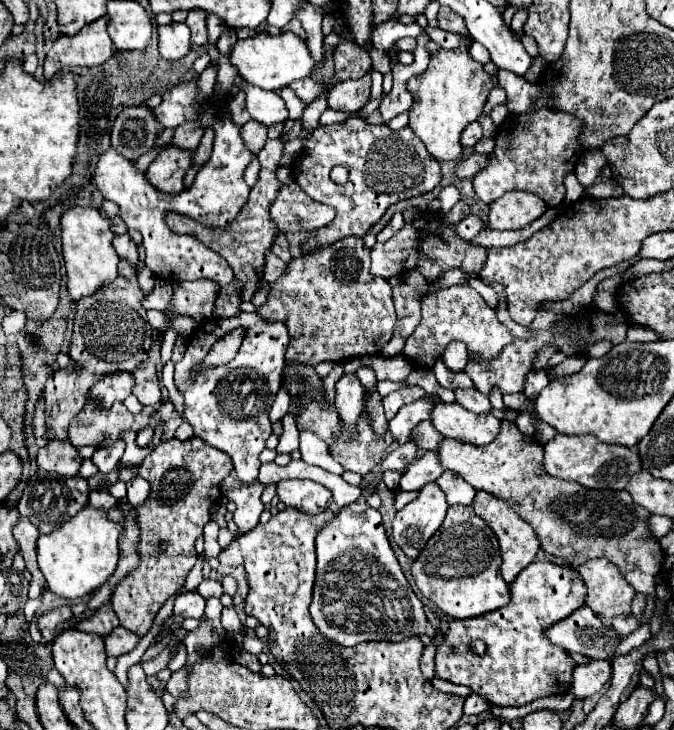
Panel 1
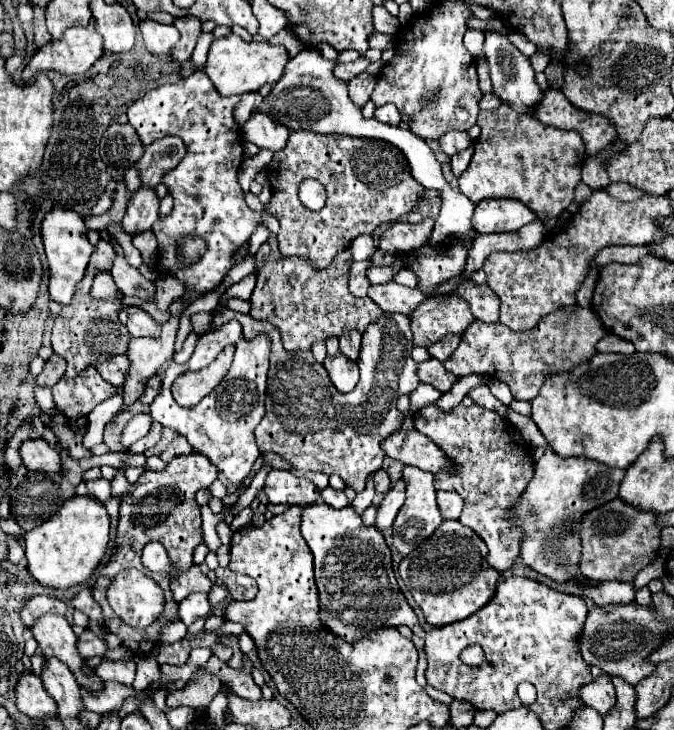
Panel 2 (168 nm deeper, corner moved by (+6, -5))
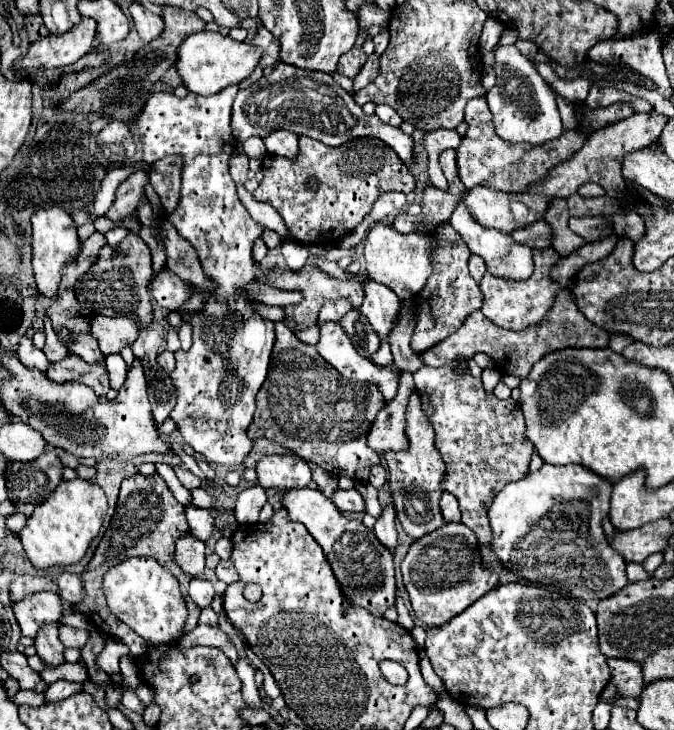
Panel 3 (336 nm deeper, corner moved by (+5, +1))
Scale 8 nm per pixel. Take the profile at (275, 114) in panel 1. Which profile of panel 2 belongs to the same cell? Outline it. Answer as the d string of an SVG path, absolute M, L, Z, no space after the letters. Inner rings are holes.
M258 112L254 114L244 126L242 126L242 138L246 142L256 144L258 148L270 150L270 152L280 152L280 148L284 148L284 144L288 142L288 128L284 128L282 124L276 124L270 116Z

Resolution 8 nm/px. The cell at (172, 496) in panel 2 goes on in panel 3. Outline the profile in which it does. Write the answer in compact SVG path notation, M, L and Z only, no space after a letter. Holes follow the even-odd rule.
M135 474L135 476L127 478L127 480L123 480L121 492L119 492L119 502L117 502L115 514L111 518L111 524L105 530L105 536L101 538L101 542L99 542L99 546L95 550L95 556L87 564L85 572L81 574L81 580L83 580L83 586L85 586L85 602L77 604L75 610L87 614L101 634L115 636L123 644L127 644L129 652L133 656L143 656L149 650L151 644L147 644L139 634L135 634L129 626L125 626L107 608L105 596L101 592L101 578L103 578L103 574L111 566L123 562L125 558L131 558L131 556L149 556L149 558L155 558L161 566L167 566L169 572L177 578L181 594L183 594L183 600L187 602L187 612L189 612L187 622L185 622L187 624L185 632L191 632L197 626L197 618L199 618L201 610L197 610L197 606L193 606L193 602L187 596L189 578L181 576L181 570L177 570L177 566L173 566L173 546L187 532L189 532L189 524L187 524L187 518L185 518L185 508L175 500L173 492L169 490L169 486L165 484L165 480L159 474L153 474L153 476Z

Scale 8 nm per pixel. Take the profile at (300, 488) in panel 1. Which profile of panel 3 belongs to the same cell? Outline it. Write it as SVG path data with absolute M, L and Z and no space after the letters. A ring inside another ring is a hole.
M279 454L263 456L257 464L257 476L263 488L293 490L307 488L311 482L311 470L303 460Z

